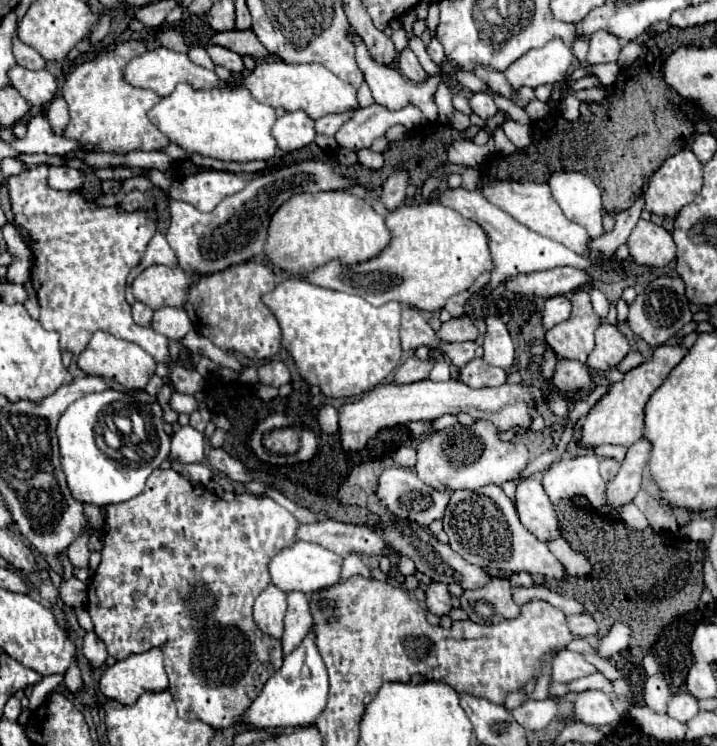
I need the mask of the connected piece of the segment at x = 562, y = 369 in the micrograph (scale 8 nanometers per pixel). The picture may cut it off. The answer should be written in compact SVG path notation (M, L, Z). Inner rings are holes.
M560 359L558 361L552 385L558 391L562 391L566 397L574 397L578 391L586 393L586 391L594 389L594 381L588 375L586 365L570 361L570 359Z

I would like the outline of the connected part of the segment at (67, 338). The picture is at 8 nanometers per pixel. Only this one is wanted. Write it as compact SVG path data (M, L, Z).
M42 164L34 169L24 169L20 175L8 179L14 221L32 235L32 285L42 303L42 327L58 331L62 349L70 349L74 355L84 351L96 331L106 331L118 339L132 341L158 363L168 365L178 393L198 393L206 385L204 377L196 369L188 371L180 363L172 363L168 353L170 339L156 333L152 327L134 323L130 305L124 299L126 277L142 259L142 253L156 231L156 223L148 219L144 211L126 213L118 205L96 207L76 191L52 191L46 185L46 175L48 165Z

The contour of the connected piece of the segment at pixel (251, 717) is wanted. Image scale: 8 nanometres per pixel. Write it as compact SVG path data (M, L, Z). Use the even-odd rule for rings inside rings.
M310 631L304 641L284 657L284 665L276 675L268 679L262 693L252 701L252 705L240 717L240 725L264 727L264 729L288 729L296 725L312 725L316 717L324 711L328 701L328 671L320 653L316 649L314 631Z

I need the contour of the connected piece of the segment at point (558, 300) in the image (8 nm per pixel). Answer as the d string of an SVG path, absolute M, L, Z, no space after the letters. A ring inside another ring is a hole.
M556 295L556 297L546 299L544 311L542 311L542 325L544 325L544 329L548 331L554 325L558 325L560 321L566 321L570 317L570 311L572 311L572 303L570 303L568 297Z

